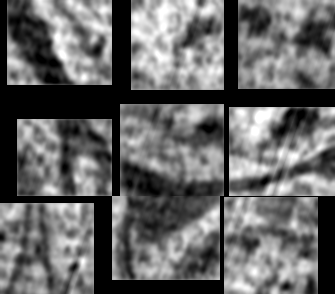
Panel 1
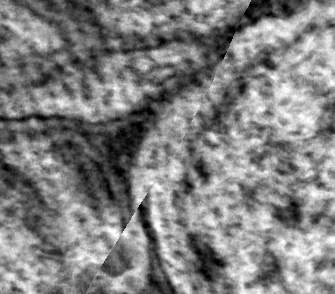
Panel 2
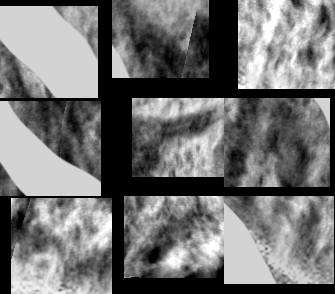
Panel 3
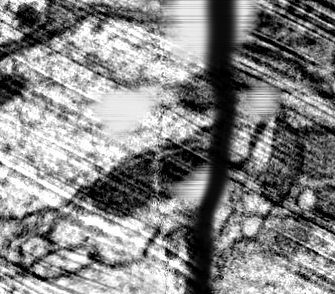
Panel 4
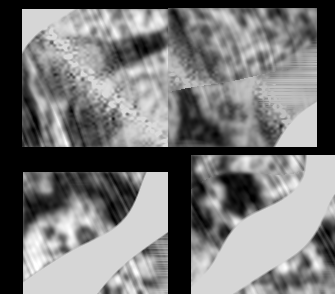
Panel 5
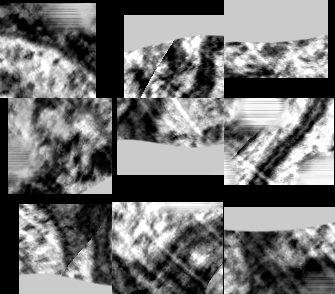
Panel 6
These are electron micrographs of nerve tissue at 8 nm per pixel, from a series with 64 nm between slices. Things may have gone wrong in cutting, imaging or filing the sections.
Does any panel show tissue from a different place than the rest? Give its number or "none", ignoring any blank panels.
4

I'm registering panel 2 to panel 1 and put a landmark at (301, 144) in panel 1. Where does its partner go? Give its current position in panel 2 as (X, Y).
(179, 262)

